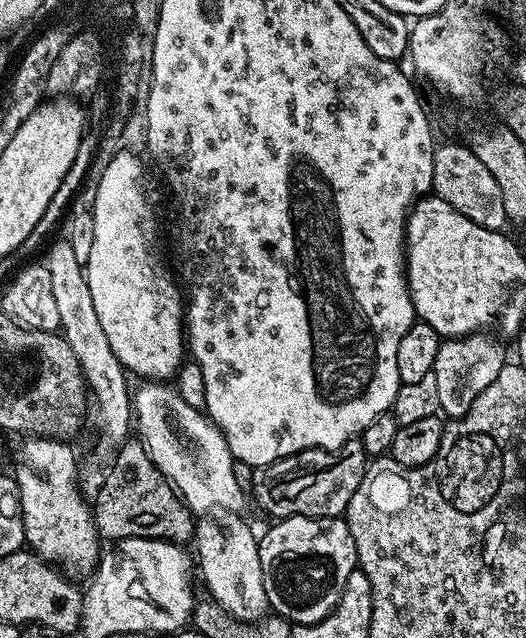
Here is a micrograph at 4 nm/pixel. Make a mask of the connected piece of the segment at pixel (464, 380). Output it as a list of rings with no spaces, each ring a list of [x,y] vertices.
[[[490,333],[469,334],[465,338],[449,338],[439,343],[437,360],[431,369],[437,380],[437,400],[440,411],[448,419],[464,418],[473,408],[473,400],[497,380],[501,368],[505,364],[503,346],[498,337],[490,338]]]

